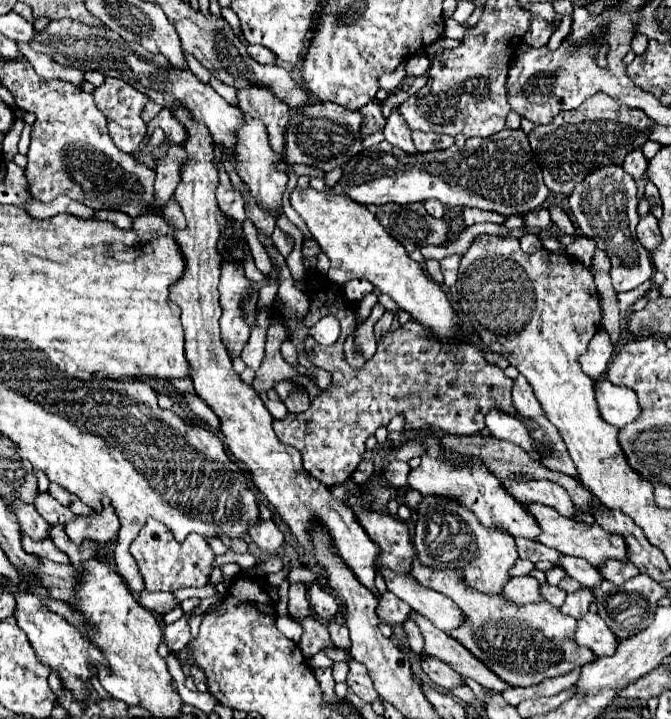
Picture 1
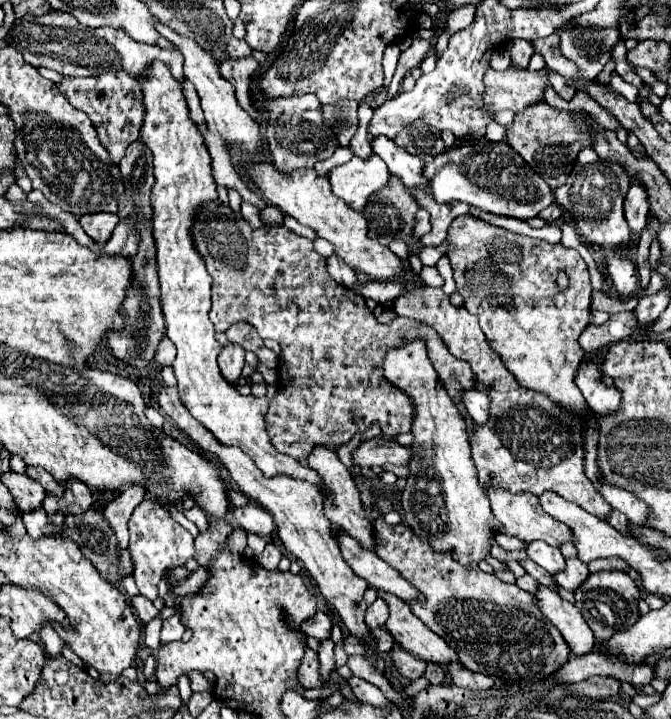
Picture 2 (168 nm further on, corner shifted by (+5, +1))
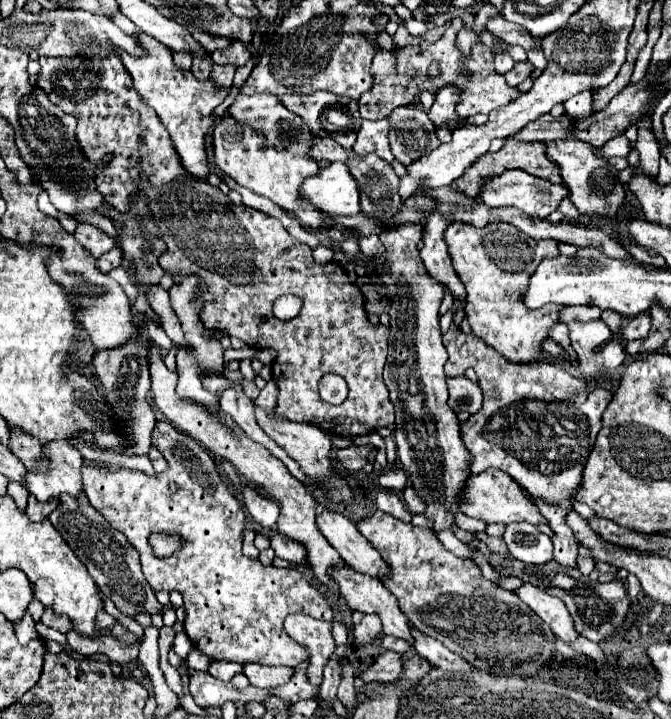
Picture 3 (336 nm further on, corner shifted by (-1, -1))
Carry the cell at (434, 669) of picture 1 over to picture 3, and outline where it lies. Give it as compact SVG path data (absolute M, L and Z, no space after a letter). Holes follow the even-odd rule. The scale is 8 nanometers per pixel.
M384 652L364 674L360 674L360 678L364 682L372 682L372 680L396 682L400 678L400 672L404 670L404 664L400 664L400 656L402 656L400 652Z

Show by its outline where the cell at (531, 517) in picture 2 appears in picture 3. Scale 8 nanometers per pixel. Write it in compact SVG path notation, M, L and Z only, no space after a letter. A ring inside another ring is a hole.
M488 468L482 474L472 474L466 482L466 490L462 494L462 510L466 516L470 518L478 518L486 524L514 524L514 522L528 522L528 524L544 524L544 516L540 516L540 510L536 508L536 504L532 504L532 498L526 494L526 490L516 484L516 480L512 480L508 474L496 470L496 468Z

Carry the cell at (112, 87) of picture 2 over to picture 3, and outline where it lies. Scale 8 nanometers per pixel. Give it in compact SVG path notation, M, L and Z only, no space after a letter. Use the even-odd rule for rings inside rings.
M110 54L100 62L84 60L82 56L42 56L40 66L38 86L44 88L44 92L50 96L50 102L78 118L76 138L84 154L98 164L96 186L104 194L104 200L116 210L126 212L130 208L128 204L132 202L132 192L136 192L138 184L142 182L146 186L146 192L150 196L148 208L156 216L162 238L168 246L166 254L160 256L160 266L176 278L188 274L200 276L200 292L206 302L200 314L204 326L210 330L222 330L228 336L236 336L252 348L274 348L278 352L274 360L274 380L278 384L280 396L274 412L292 422L316 424L326 432L334 432L346 438L370 434L380 428L394 432L394 408L388 396L388 388L382 380L382 368L388 350L388 326L374 326L368 320L364 296L360 288L346 276L346 270L338 262L316 264L312 260L312 248L292 238L284 230L280 220L248 206L240 212L220 188L212 188L208 182L190 176L180 166L178 154L170 142L166 128L158 128L152 110L140 100L140 94L134 90L132 78L128 76L128 70L124 68L118 54ZM282 294L294 294L302 298L300 314L288 322L282 322L272 314L272 304ZM326 372L340 374L348 384L350 394L340 406L324 402L318 394L320 378Z

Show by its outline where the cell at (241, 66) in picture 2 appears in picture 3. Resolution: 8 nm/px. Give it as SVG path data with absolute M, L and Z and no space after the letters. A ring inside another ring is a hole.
M236 40L236 42L234 42L230 48L226 48L226 50L216 50L216 52L212 52L212 60L216 60L216 64L234 64L236 68L244 66L250 58L252 58L250 50L246 50L246 46L244 46L240 40Z

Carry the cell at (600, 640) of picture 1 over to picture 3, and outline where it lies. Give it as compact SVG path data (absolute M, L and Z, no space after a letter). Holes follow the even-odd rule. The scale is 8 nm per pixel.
M524 584L520 590L516 590L516 594L552 628L552 632L560 640L572 644L580 638L580 634L572 624L572 616L560 598L554 598L542 588L536 588L532 584Z

